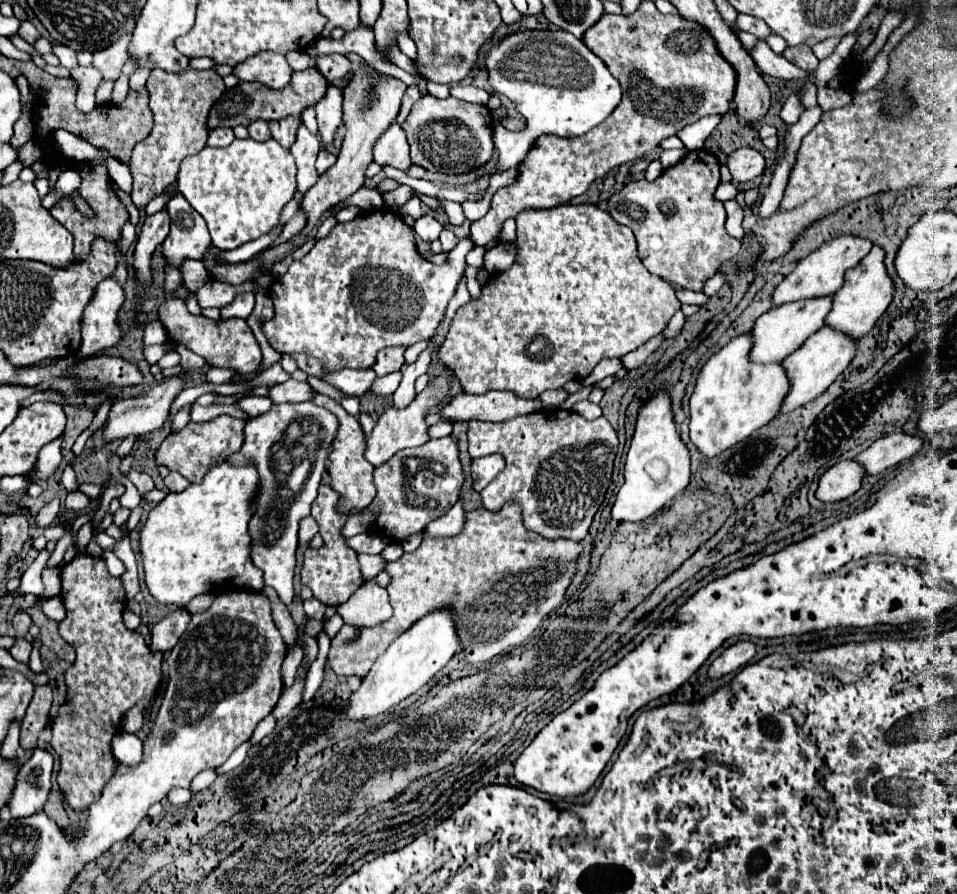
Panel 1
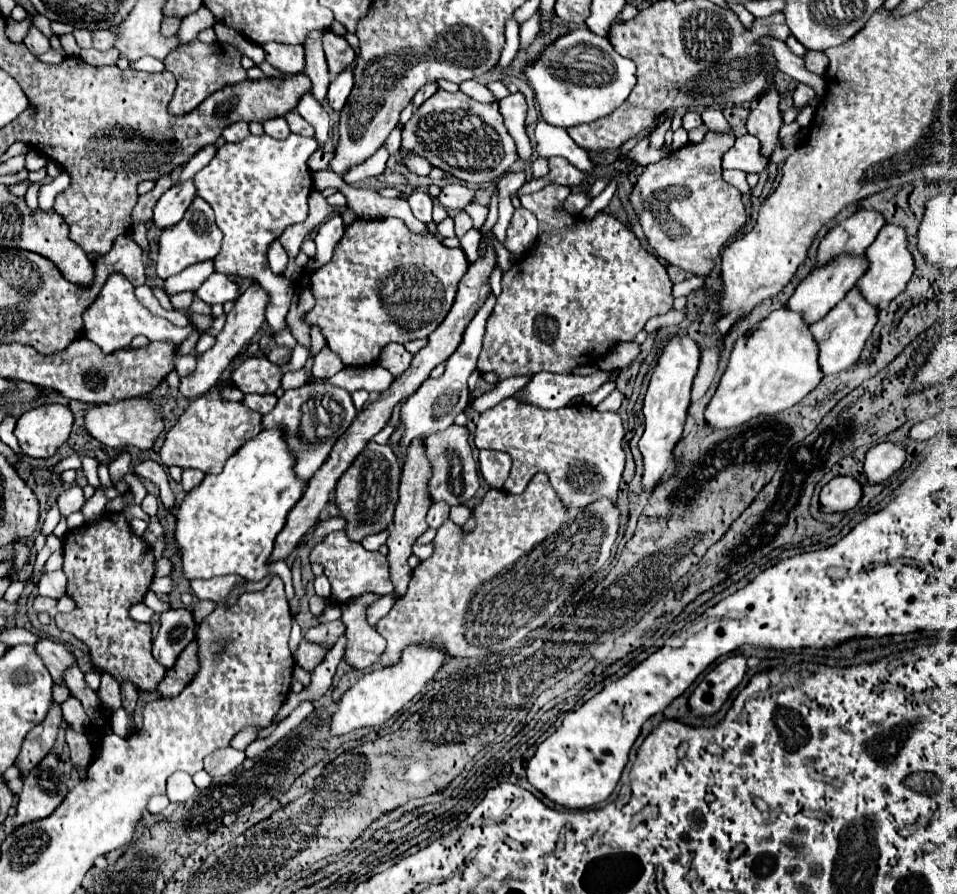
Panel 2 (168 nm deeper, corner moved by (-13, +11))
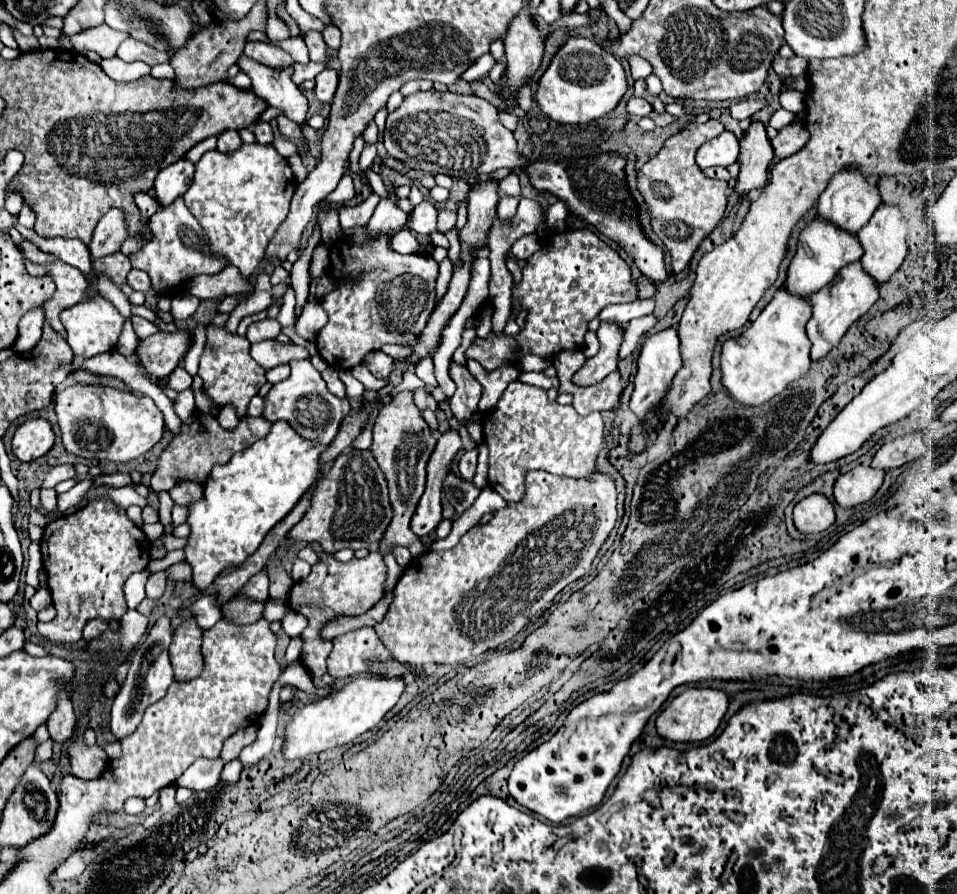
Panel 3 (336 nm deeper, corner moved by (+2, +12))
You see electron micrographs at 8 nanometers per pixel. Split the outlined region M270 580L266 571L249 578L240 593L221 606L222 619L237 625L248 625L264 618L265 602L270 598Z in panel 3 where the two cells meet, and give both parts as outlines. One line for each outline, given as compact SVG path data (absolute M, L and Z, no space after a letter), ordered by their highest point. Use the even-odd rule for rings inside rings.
M264 570L249 578L244 589L240 590L239 594L251 597L252 600L257 600L258 602L266 602L270 598L269 589L270 580Z
M236 595L232 601L221 606L222 619L237 625L248 625L264 618L265 602L252 600L245 595Z

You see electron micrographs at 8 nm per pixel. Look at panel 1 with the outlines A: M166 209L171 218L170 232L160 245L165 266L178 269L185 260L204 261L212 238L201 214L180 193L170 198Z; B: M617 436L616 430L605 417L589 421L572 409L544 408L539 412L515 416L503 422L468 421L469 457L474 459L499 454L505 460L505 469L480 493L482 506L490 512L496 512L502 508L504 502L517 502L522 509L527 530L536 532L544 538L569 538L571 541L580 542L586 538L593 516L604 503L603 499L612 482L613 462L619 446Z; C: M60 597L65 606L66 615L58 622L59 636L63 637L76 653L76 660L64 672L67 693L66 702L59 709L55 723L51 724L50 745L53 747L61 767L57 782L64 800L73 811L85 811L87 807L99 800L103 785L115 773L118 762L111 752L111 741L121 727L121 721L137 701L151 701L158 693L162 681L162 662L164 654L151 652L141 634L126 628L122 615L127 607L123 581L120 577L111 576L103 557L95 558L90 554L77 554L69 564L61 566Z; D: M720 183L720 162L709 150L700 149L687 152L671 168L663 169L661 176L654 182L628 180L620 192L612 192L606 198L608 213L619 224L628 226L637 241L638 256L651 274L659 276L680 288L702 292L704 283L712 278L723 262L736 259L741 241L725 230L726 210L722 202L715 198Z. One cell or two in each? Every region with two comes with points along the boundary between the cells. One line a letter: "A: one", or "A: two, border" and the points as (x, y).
A: one
B: one
C: one
D: one

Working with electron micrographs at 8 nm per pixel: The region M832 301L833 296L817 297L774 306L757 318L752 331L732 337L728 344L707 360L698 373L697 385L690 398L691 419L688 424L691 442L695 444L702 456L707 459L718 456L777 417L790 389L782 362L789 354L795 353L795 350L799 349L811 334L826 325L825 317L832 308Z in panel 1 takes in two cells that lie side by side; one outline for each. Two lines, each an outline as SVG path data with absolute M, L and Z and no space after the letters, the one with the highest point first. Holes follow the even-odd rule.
M833 296L796 300L781 306L774 306L757 318L752 330L754 343L750 360L756 363L782 363L785 358L806 342L811 334L826 325L825 317L832 308Z
M752 331L732 337L698 373L697 385L690 398L688 431L691 442L707 459L731 449L774 420L790 389L782 363L761 364L750 360L753 343Z

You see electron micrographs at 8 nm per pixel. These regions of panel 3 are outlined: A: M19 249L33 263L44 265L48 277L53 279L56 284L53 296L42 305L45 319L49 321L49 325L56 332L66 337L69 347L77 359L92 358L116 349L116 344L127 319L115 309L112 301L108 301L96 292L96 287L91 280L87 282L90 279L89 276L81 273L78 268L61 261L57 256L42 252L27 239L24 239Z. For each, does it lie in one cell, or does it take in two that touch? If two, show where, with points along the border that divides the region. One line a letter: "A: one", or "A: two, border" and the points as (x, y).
A: two, border (97, 294), (88, 300), (65, 307), (58, 314), (66, 336)

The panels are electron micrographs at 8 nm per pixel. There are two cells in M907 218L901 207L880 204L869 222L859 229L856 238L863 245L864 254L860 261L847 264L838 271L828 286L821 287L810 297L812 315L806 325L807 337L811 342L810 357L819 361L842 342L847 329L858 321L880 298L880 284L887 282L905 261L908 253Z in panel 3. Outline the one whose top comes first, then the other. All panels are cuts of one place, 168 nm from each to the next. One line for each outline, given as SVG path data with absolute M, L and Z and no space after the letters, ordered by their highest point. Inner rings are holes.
M882 203L873 213L869 222L857 232L856 238L861 241L864 249L863 257L860 259L861 265L872 278L875 278L878 284L887 282L905 261L908 253L907 235L909 225L901 207Z
M861 261L847 264L838 271L837 276L828 286L821 287L810 297L812 315L806 325L807 337L811 342L810 357L812 361L819 361L842 342L841 338L847 329L858 321L880 298L880 284L872 278L861 265Z

